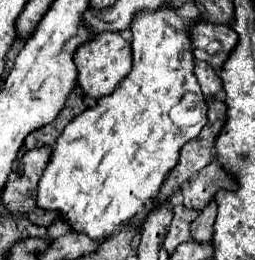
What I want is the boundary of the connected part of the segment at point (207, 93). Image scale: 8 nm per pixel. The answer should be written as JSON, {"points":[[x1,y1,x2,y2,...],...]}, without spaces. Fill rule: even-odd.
{"points":[[195,60,195,76,201,84,203,96,205,98,215,98,217,92,221,90,221,80,217,76,217,72,203,60]]}

